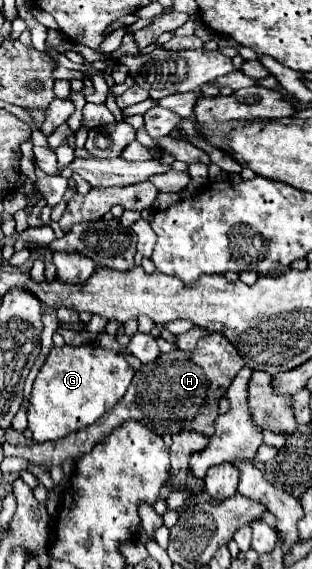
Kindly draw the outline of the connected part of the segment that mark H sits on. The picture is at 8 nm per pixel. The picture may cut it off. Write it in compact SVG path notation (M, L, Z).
M213 332L201 338L191 352L173 350L161 354L151 364L143 364L135 372L129 390L119 404L127 408L127 418L145 424L159 432L159 436L177 434L181 430L195 430L211 436L213 420L217 418L217 400L229 388L243 364L235 346L223 334Z

